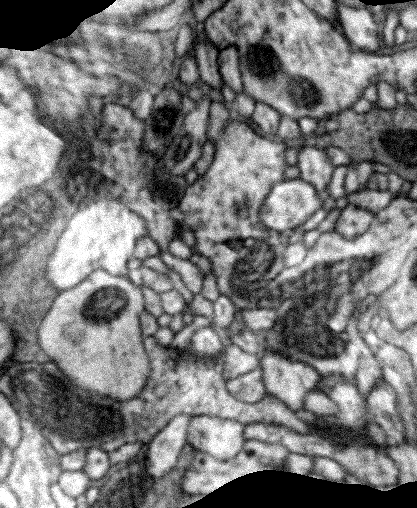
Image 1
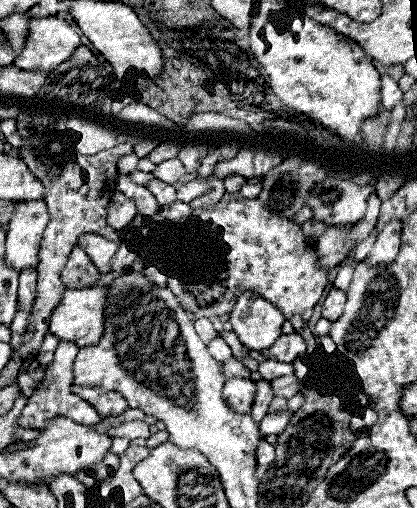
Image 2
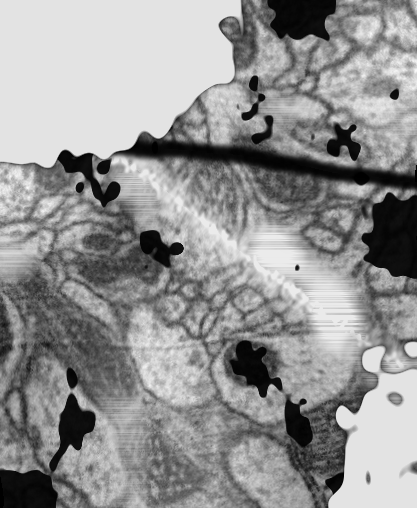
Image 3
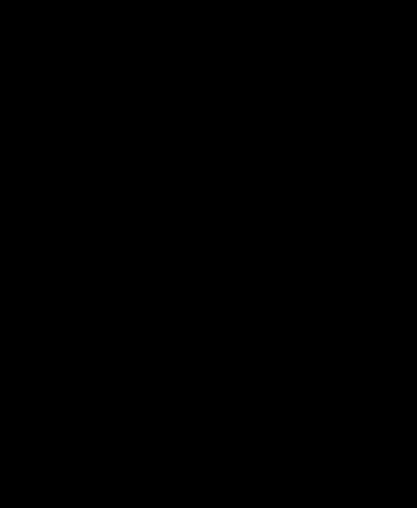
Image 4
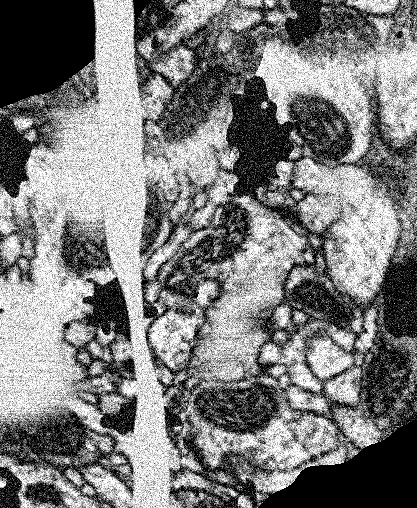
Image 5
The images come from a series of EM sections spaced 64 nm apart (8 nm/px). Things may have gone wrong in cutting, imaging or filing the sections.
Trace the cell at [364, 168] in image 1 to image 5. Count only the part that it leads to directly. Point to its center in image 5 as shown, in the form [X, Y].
[111, 403]

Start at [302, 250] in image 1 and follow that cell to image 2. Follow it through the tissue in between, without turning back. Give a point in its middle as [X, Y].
[204, 329]

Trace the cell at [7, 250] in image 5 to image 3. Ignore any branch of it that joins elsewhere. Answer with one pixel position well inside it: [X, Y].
[306, 110]

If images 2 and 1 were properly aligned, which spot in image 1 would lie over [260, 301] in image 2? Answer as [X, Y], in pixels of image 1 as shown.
[264, 204]

